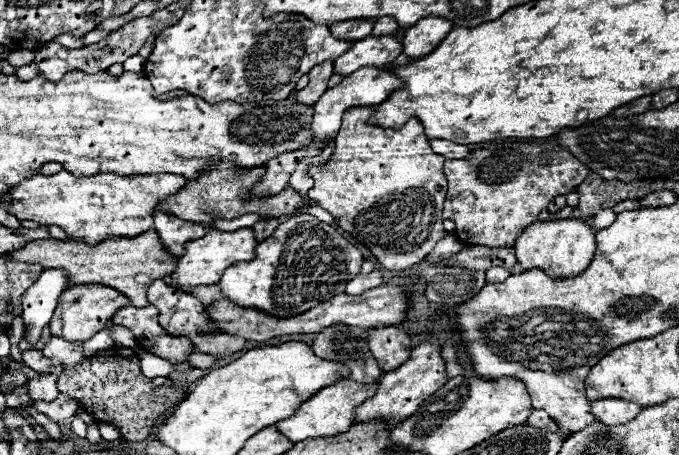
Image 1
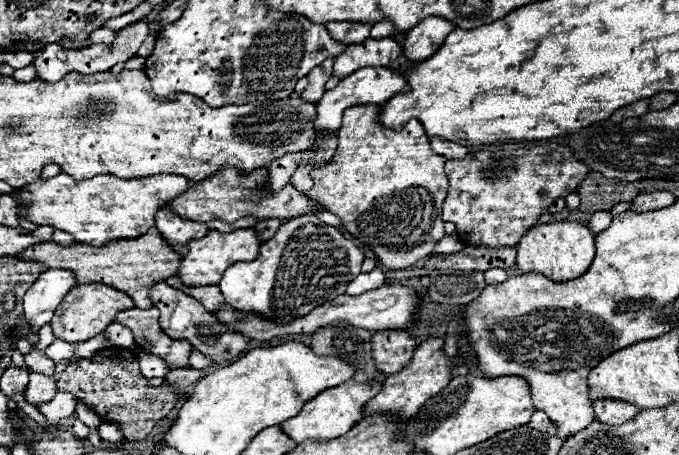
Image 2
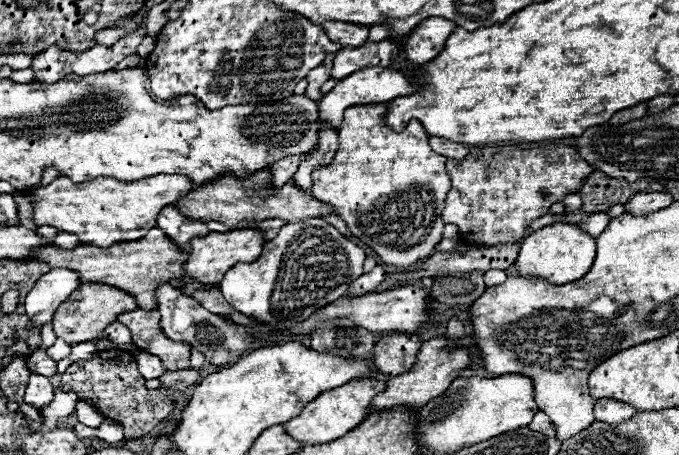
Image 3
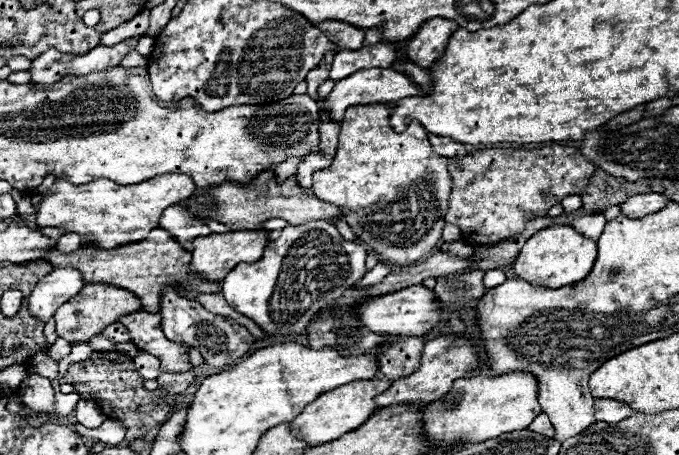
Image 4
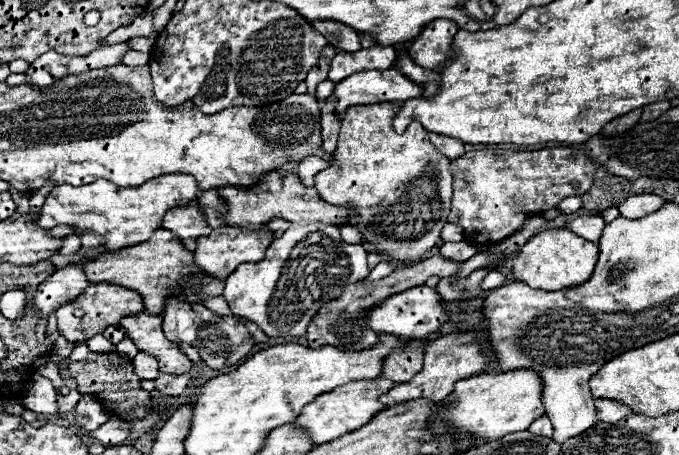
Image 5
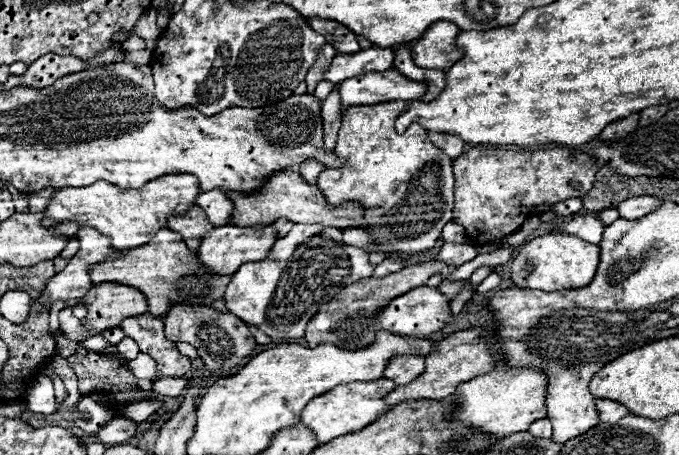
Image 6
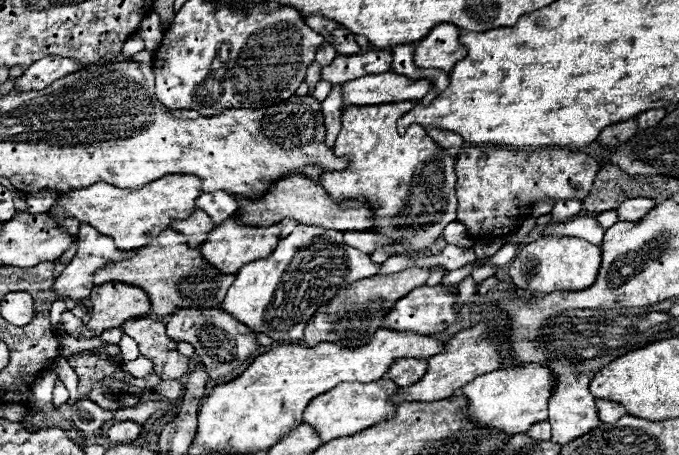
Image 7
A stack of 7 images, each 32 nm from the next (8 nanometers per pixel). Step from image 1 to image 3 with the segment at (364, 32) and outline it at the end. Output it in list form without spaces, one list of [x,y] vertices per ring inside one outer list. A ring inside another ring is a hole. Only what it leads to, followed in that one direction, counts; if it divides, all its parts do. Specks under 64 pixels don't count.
[[[326,22],[322,26],[324,26],[326,34],[330,36],[330,40],[342,44],[344,48],[364,44],[368,38],[368,30],[370,30],[360,24],[348,24],[348,22]]]

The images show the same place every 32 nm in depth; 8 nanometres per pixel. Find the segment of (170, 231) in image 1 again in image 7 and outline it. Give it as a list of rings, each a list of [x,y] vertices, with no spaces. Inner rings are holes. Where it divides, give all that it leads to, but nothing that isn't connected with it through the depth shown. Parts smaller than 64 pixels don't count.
[[[196,208],[186,220],[172,220],[170,228],[192,238],[192,236],[200,236],[200,234],[210,234],[210,230],[214,230],[214,222],[208,218],[206,212],[200,212]]]

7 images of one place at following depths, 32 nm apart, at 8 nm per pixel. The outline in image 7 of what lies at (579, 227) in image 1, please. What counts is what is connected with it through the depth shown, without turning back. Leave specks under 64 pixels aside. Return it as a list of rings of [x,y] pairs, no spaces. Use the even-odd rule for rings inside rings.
[[[540,236],[520,248],[520,254],[510,264],[512,282],[530,292],[584,290],[594,284],[600,268],[600,246],[594,246],[574,236]]]

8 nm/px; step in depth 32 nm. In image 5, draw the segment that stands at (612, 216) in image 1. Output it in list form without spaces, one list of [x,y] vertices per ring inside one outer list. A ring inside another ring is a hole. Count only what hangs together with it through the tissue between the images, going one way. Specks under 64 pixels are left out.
[[[580,216],[576,220],[572,220],[570,224],[566,224],[568,230],[572,230],[574,234],[584,236],[590,242],[598,242],[604,230],[604,218],[602,216]]]

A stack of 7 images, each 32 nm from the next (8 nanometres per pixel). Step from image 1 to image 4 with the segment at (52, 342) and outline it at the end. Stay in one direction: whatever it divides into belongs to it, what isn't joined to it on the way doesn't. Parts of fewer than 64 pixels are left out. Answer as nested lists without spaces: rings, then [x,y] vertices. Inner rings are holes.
[[[58,338],[58,340],[48,348],[48,356],[50,356],[50,358],[54,358],[54,360],[66,358],[66,356],[70,354],[70,348],[72,348],[72,344],[70,344],[70,342],[66,342],[66,340]]]

